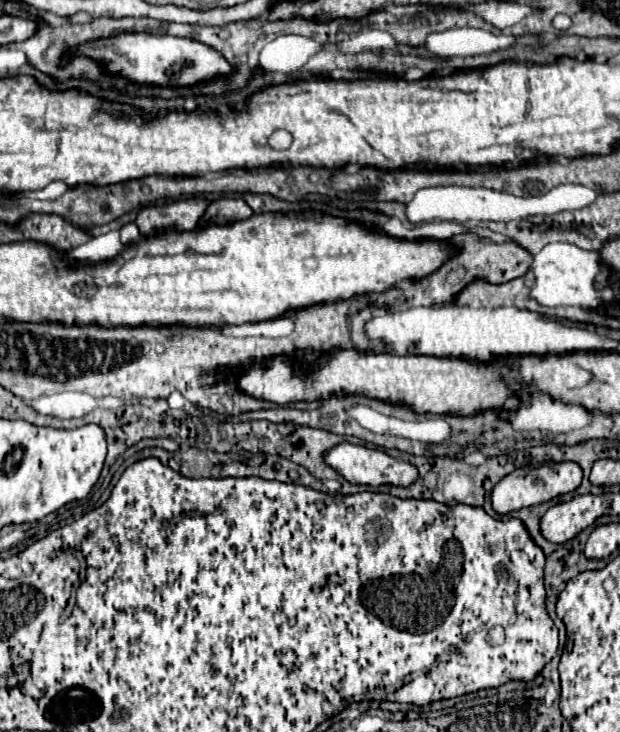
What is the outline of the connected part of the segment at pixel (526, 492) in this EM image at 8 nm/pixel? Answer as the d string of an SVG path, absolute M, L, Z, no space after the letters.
M560 462L560 464L544 464L538 468L520 468L512 474L504 476L492 490L492 506L498 514L510 514L528 506L536 506L548 502L560 494L574 492L582 482L582 468L576 462Z

